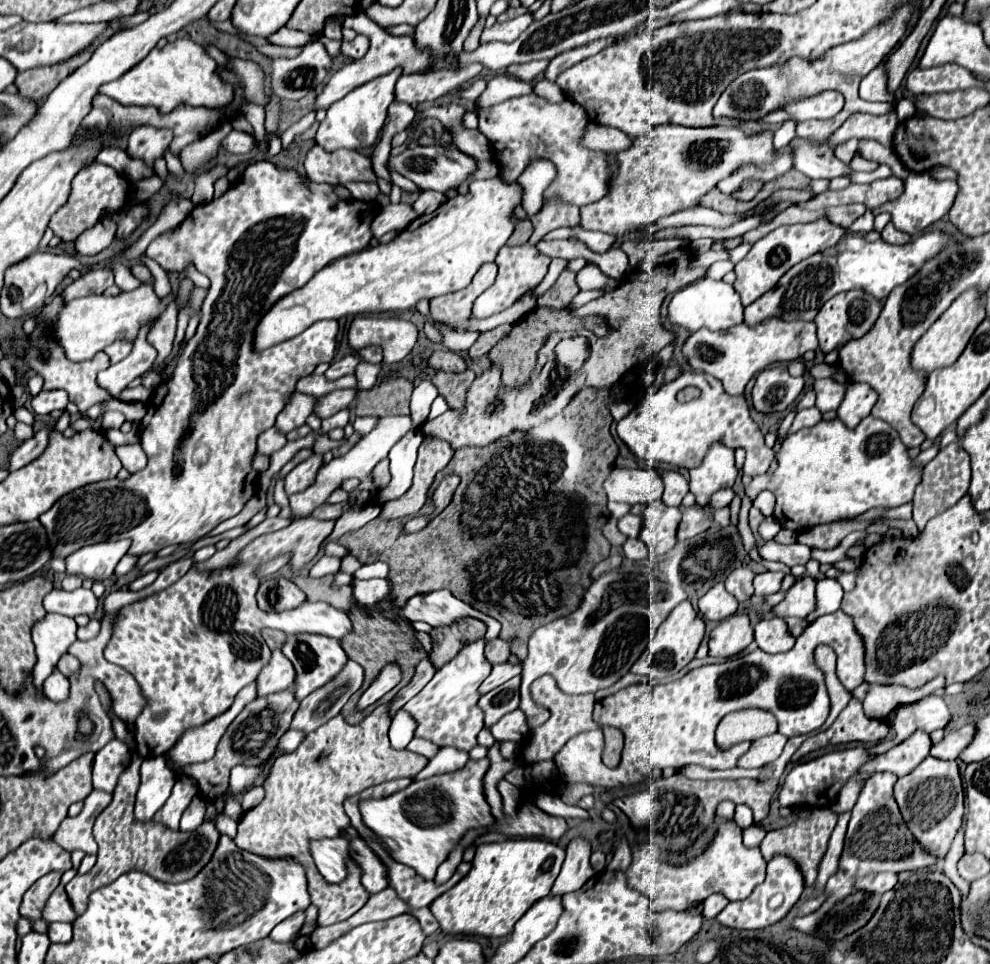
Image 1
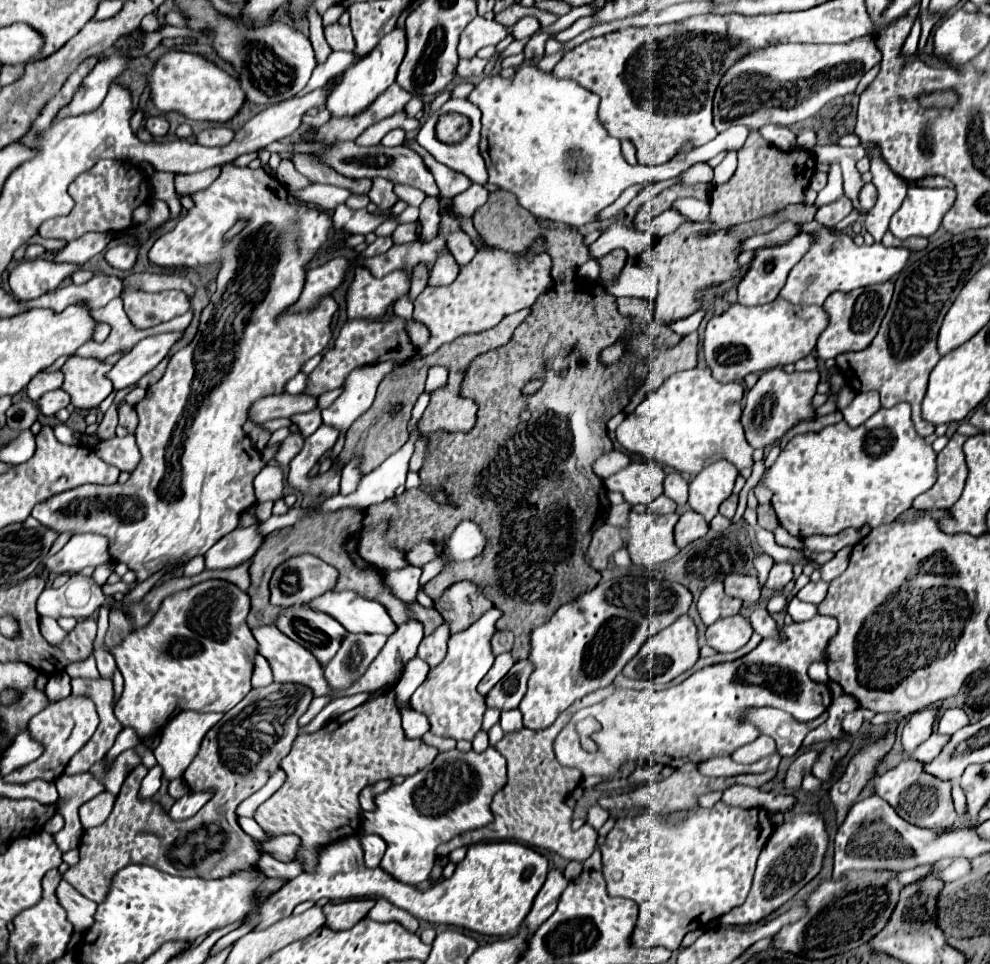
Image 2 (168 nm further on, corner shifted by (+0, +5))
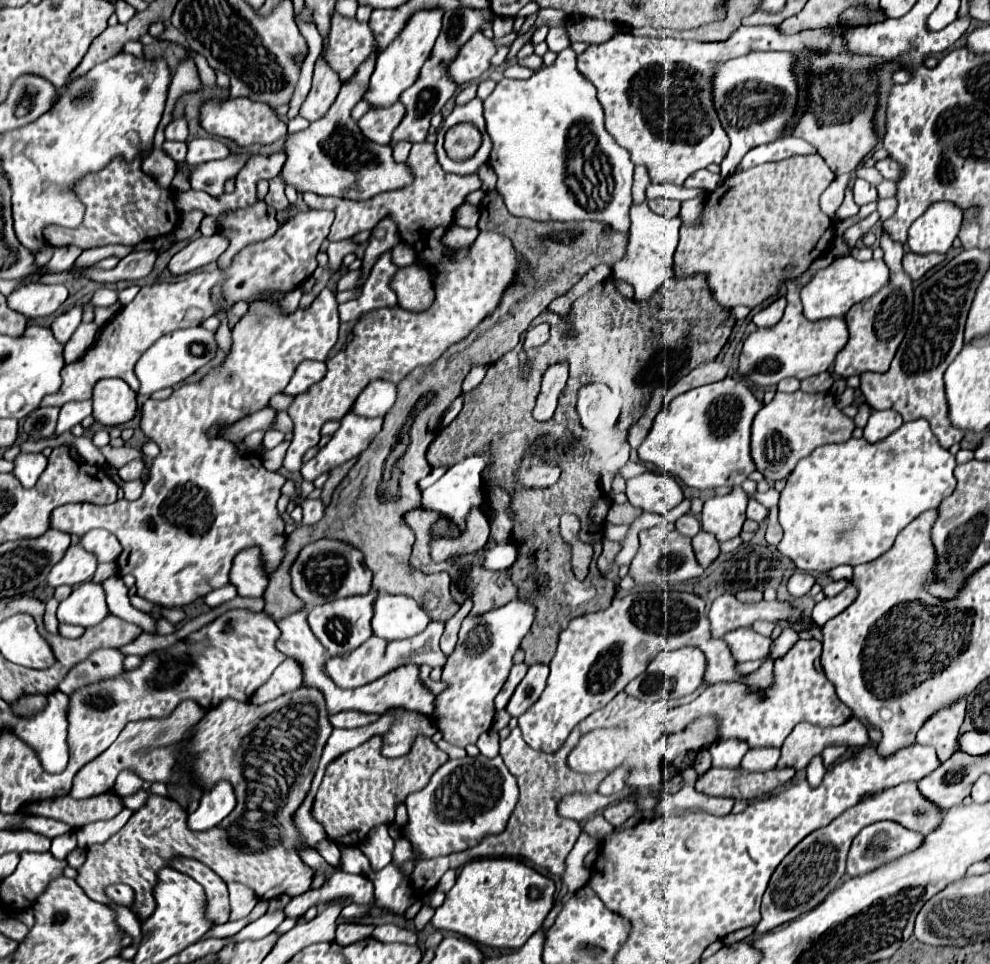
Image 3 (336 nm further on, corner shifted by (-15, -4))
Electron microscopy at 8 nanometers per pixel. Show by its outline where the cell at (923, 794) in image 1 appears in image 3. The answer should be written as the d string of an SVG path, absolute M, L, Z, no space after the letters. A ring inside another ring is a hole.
M907 783L907 785L897 785L895 789L887 789L887 793L879 793L875 797L847 809L835 821L831 821L831 825L827 825L827 829L817 829L817 831L809 833L779 863L779 867L771 875L769 887L763 895L761 921L755 927L755 935L763 935L783 923L789 923L789 921L809 913L813 907L817 907L839 885L839 881L845 873L845 861L847 861L851 841L863 827L885 819L885 821L895 821L895 823L903 825L905 829L927 835L927 833L931 833L931 829L935 829L935 825L939 825L939 817L943 817L943 813L939 813L939 809L931 809L931 805L927 805L927 801L923 801L923 797L919 797L915 783Z

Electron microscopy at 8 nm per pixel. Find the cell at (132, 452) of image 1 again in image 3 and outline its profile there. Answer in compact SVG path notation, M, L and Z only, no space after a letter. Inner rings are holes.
M131 461L123 465L117 473L121 481L133 481L133 479L141 479L141 471L143 471L143 461Z

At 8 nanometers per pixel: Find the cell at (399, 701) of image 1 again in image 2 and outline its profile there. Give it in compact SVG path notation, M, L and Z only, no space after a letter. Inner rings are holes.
M444 622L440 628L436 628L434 634L424 636L424 640L420 642L420 648L418 648L418 658L428 662L430 668L436 668L444 660L444 656L446 656L448 636L450 636L448 624Z

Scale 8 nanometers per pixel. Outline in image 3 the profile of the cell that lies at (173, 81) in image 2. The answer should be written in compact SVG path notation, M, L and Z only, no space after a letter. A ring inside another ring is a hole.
M231 99L231 101L211 101L201 107L201 127L217 137L225 137L235 141L239 147L249 145L271 145L277 139L287 135L287 123L283 123L271 107L247 99Z

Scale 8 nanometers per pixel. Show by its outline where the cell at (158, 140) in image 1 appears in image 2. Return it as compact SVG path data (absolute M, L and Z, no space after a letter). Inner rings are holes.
M150 116L150 118L146 118L146 124L144 126L156 138L166 136L166 132L168 132L168 120L164 116Z

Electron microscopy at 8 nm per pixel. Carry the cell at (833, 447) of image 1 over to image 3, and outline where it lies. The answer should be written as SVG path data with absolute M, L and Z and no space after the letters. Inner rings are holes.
M911 421L891 433L881 445L865 439L849 439L839 445L825 445L803 457L795 473L787 479L779 499L779 523L785 531L777 549L787 555L801 571L827 573L837 565L861 565L875 561L893 547L895 537L915 517L935 509L955 491L955 457L943 449L929 429L927 421Z

